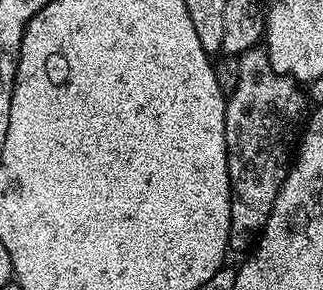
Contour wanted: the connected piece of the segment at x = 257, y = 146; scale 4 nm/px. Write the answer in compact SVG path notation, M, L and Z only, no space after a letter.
M263 47L250 49L248 53L238 54L237 57L237 85L231 95L227 97L227 110L225 111L225 143L227 144L227 170L229 171L229 179L231 180L231 218L229 219L229 239L228 246L232 250L243 249L247 251L258 242L265 223L269 219L269 215L273 211L273 202L277 199L277 195L281 191L281 187L287 178L287 172L293 164L293 150L296 148L297 142L301 137L301 126L305 121L305 112L303 113L303 93L300 82L294 81L291 77L286 77L285 74L279 73L271 66L271 61L267 57L267 50Z

